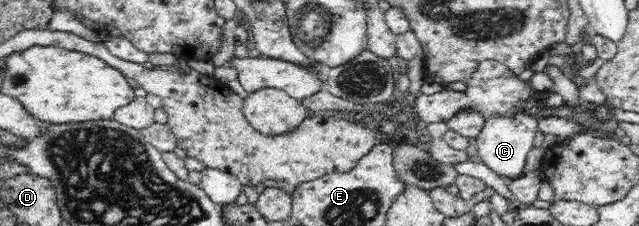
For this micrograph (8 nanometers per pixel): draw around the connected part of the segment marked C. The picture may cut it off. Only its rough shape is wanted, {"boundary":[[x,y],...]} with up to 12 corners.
{"boundary":[[488,117],[476,140],[495,174],[522,177],[536,119]]}

